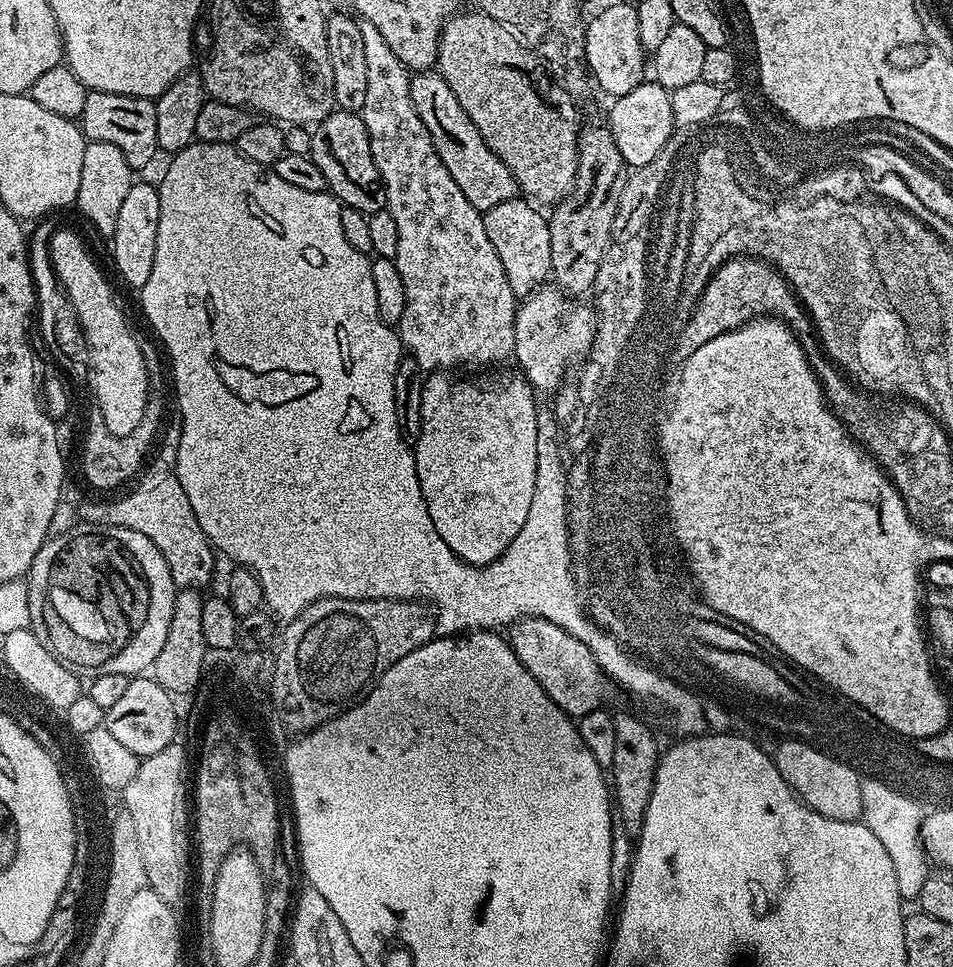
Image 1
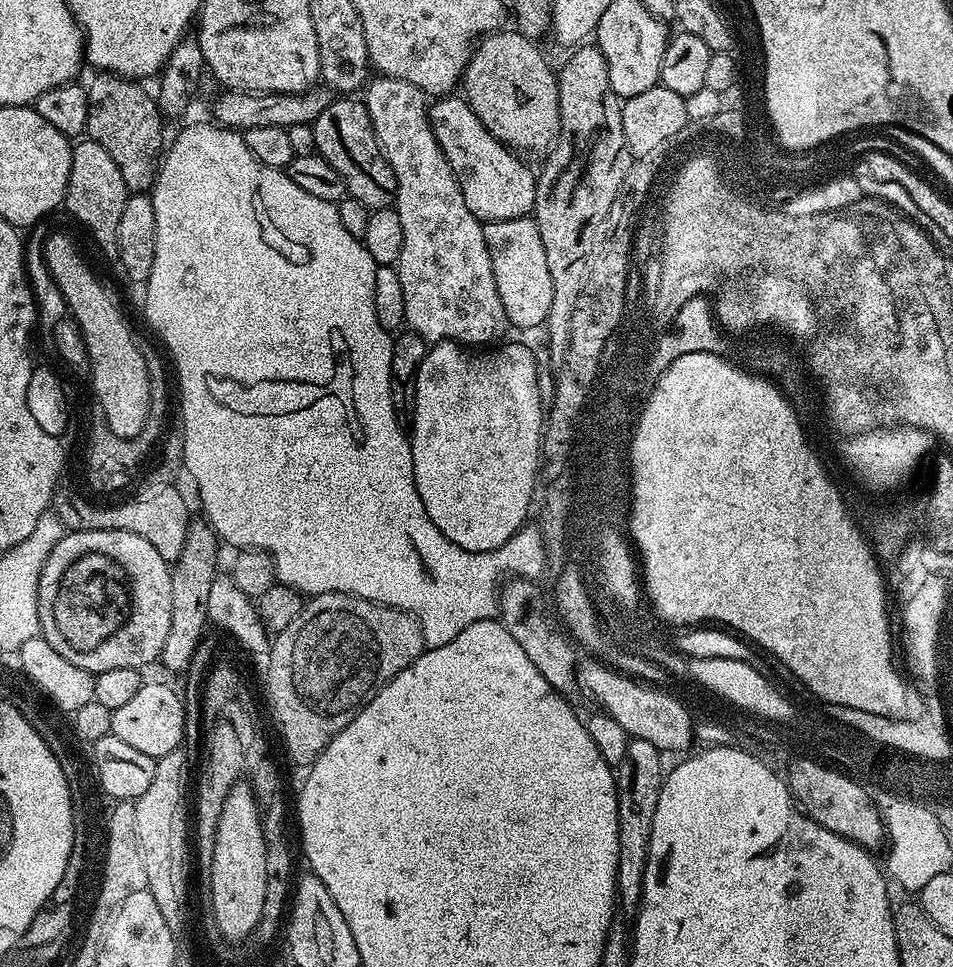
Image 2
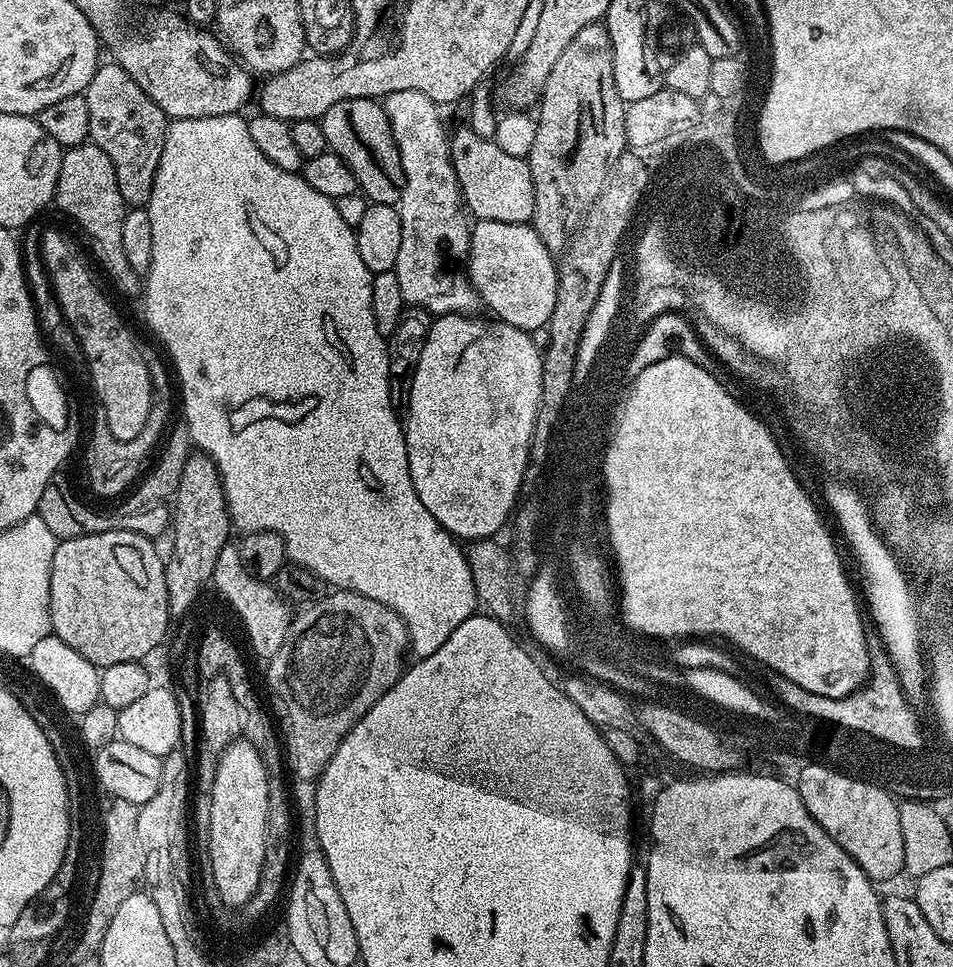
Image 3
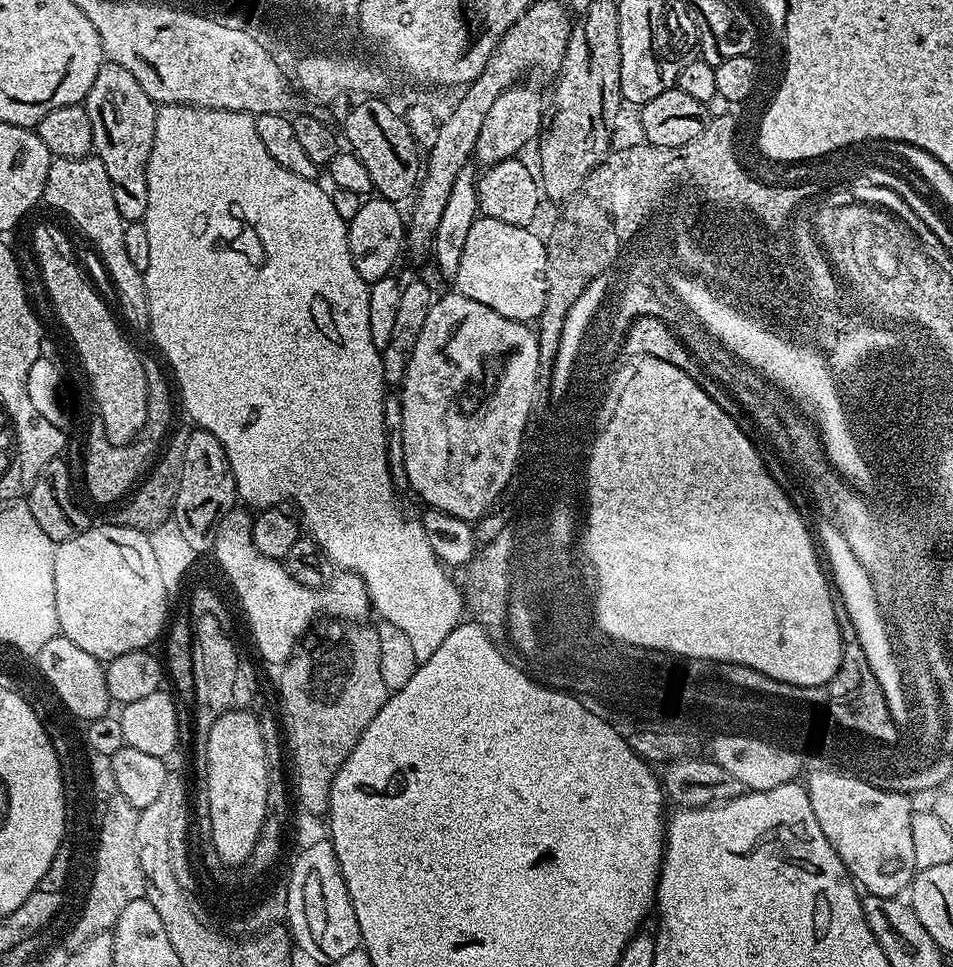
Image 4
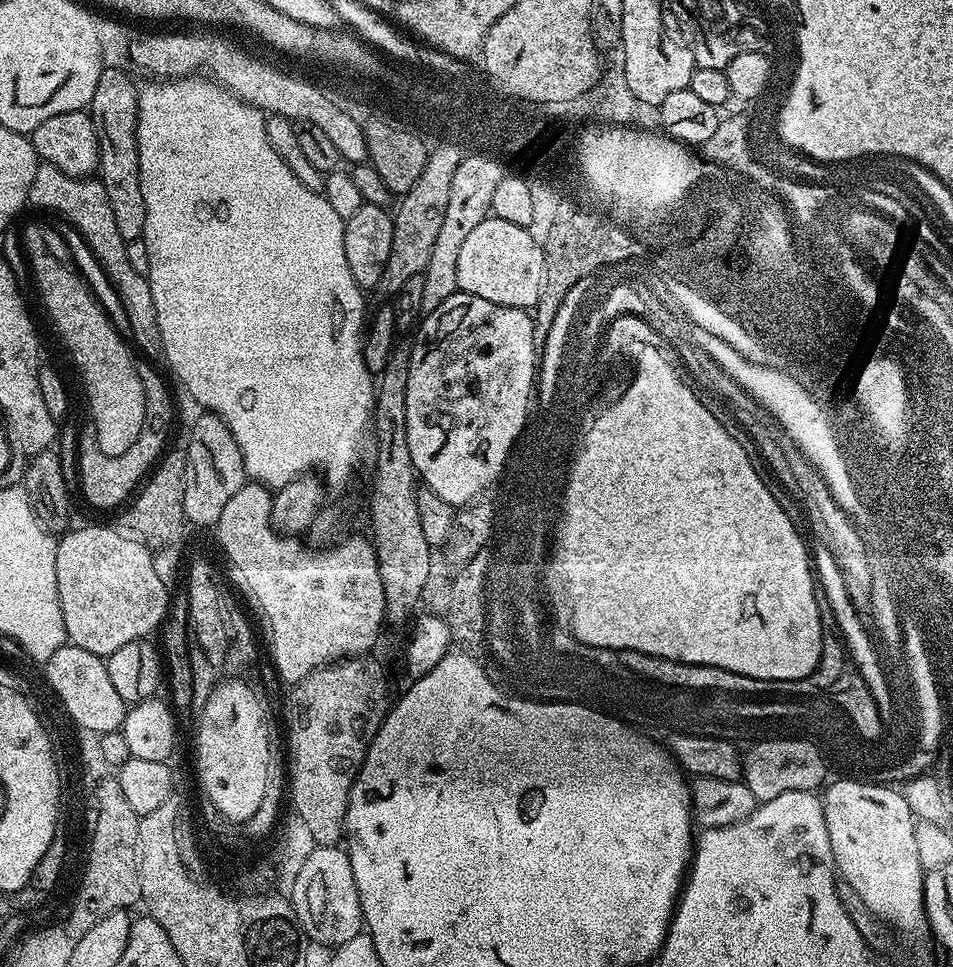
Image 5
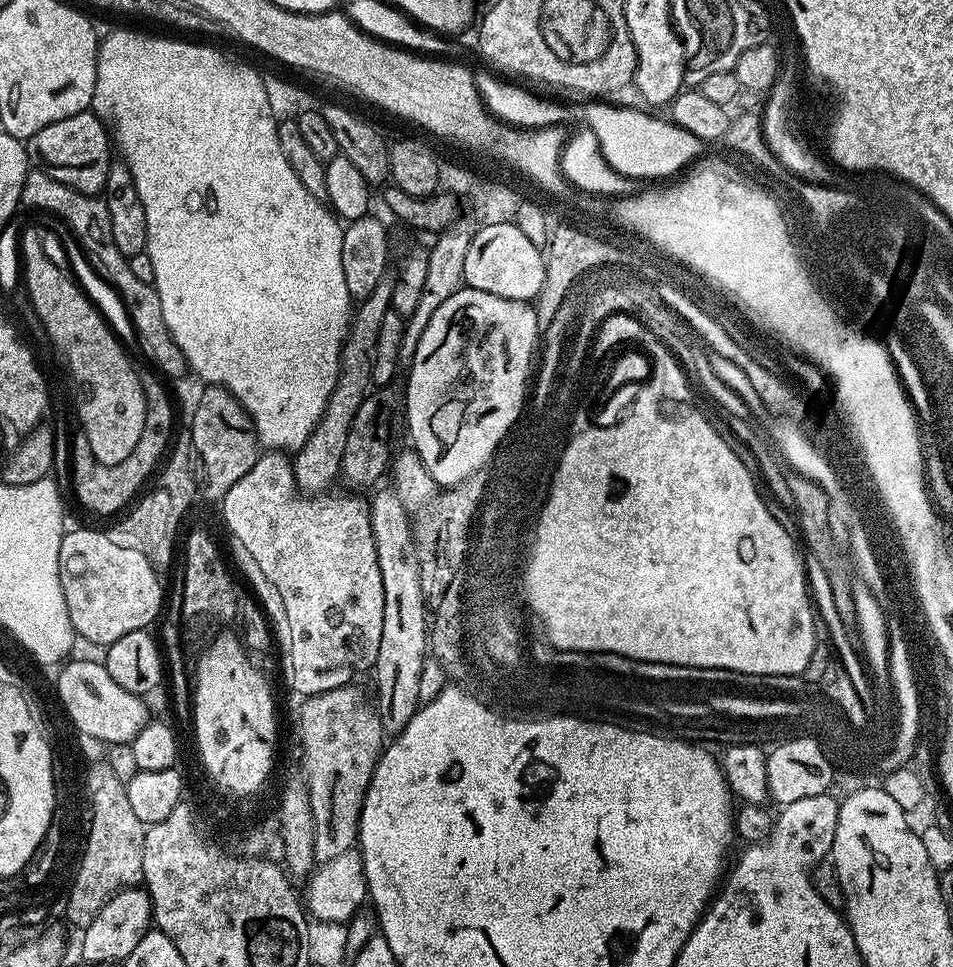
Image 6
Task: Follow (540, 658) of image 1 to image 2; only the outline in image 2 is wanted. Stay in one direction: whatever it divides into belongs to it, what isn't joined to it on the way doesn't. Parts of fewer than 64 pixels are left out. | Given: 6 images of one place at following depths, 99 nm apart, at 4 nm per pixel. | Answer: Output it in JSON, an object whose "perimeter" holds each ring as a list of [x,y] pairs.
{"perimeter":[[[588,658],[585,664],[583,661],[579,665],[578,684],[600,703],[597,705],[612,716],[631,739],[651,742],[664,754],[680,752],[691,746],[692,720],[688,717],[688,708],[671,691],[645,687],[639,679],[617,672],[595,658]]]}

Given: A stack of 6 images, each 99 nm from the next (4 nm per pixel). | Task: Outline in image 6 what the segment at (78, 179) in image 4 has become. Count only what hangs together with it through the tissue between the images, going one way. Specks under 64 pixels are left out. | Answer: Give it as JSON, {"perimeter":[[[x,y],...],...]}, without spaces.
{"perimeter":[[[36,166],[26,174],[26,182],[22,182],[20,203],[25,209],[41,208],[44,212],[52,212],[48,214],[68,225],[90,266],[120,295],[136,332],[135,343],[138,347],[140,346],[141,350],[153,360],[151,363],[165,377],[187,373],[189,366],[184,360],[182,350],[178,350],[174,338],[168,333],[155,287],[142,282],[134,275],[134,270],[130,270],[128,257],[124,256],[122,250],[118,250],[118,246],[114,243],[114,234],[110,231],[110,210],[106,210],[106,202],[100,196],[87,196],[74,190],[63,182],[58,182],[58,178],[50,178],[50,174],[45,172],[43,167]]]}

